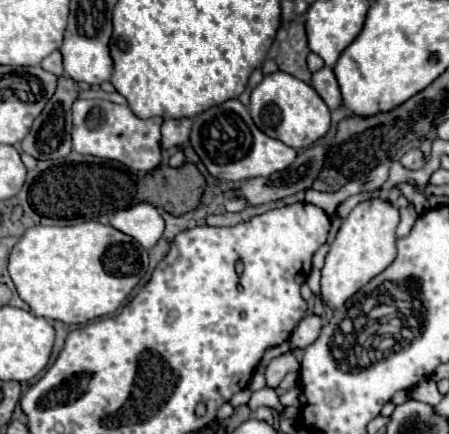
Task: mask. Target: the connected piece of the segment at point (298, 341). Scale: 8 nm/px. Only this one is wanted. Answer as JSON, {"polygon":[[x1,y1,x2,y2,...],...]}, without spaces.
{"polygon":[[310,314,310,316,302,318,300,324,296,326,296,330,290,336,292,348,306,348,306,346,310,346,320,336,320,330,322,330,322,318,320,316]]}

